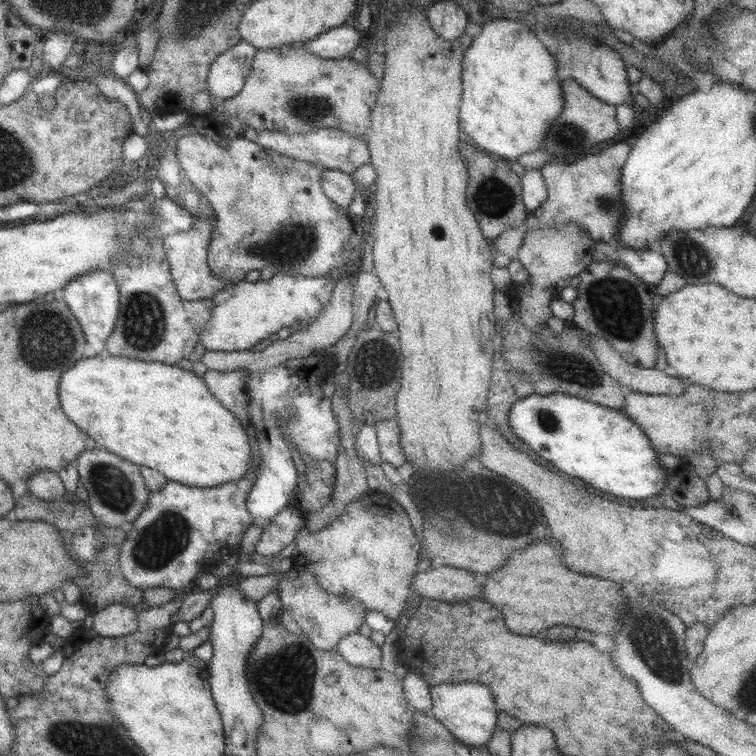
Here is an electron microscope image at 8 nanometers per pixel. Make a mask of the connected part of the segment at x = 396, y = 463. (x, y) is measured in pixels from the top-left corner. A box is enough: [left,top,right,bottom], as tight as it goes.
[374,419,405,468]

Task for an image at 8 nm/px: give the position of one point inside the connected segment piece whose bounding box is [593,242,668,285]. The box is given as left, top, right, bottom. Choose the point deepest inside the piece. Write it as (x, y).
(647, 265)

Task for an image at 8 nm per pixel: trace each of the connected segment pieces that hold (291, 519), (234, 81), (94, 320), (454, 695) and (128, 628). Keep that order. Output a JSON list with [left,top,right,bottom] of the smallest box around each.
[[254,506,304,558],[206,40,256,100],[63,270,119,352],[428,681,497,748],[92,603,138,637]]

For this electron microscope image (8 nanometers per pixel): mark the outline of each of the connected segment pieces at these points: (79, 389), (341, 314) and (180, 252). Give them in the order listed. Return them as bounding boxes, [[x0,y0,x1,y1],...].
[[59,356,251,488],[199,263,358,373],[162,215,228,300]]

